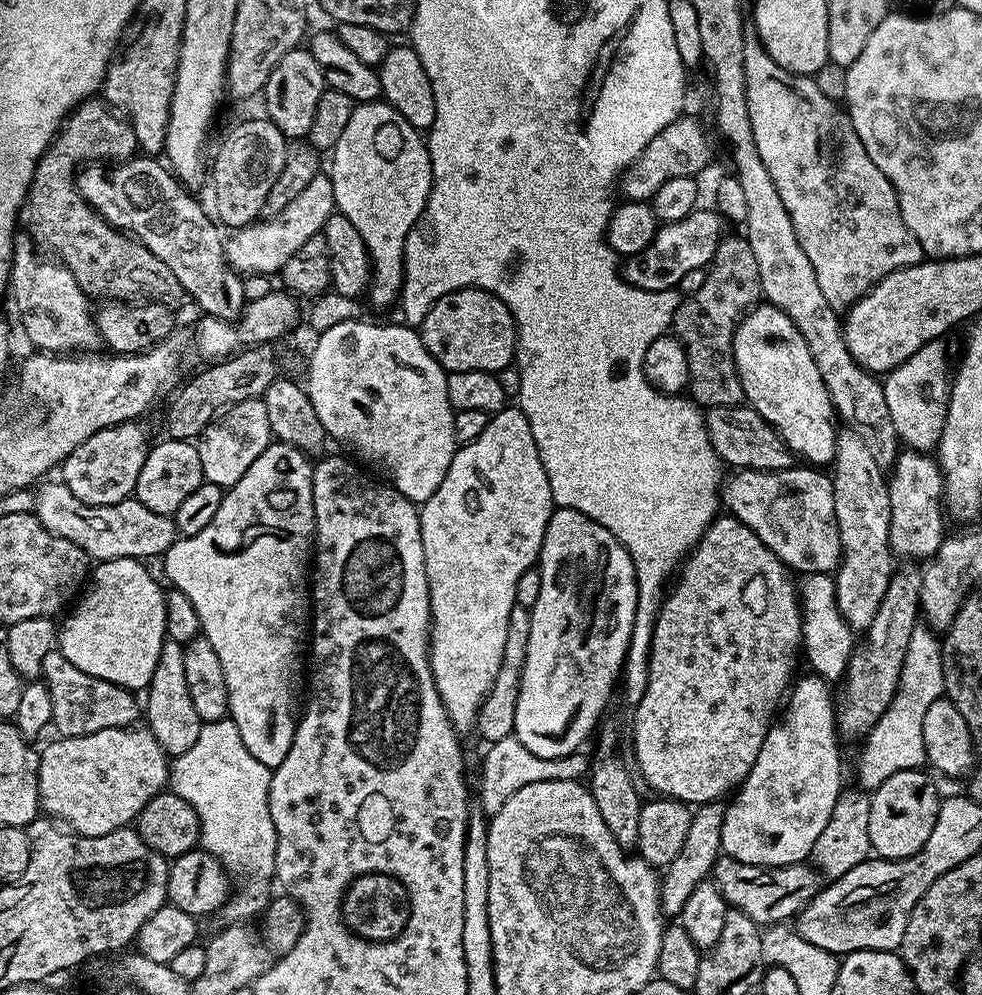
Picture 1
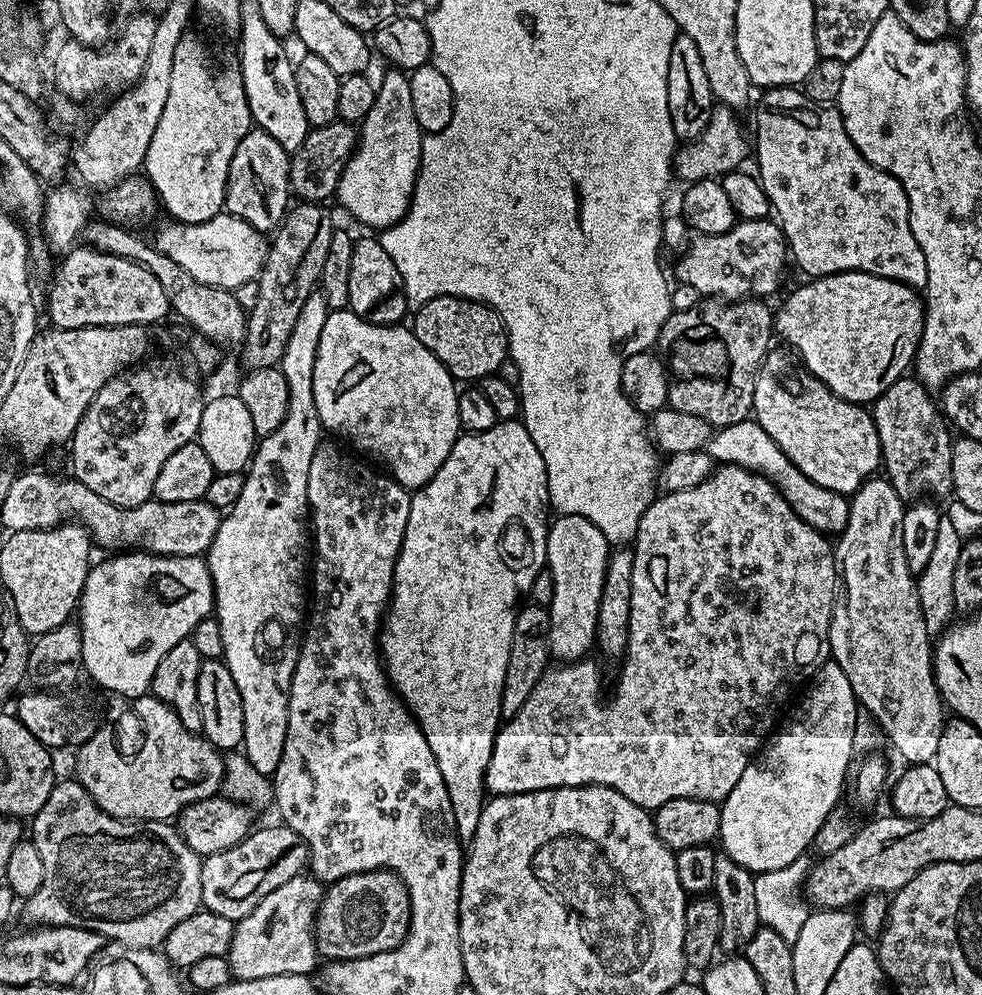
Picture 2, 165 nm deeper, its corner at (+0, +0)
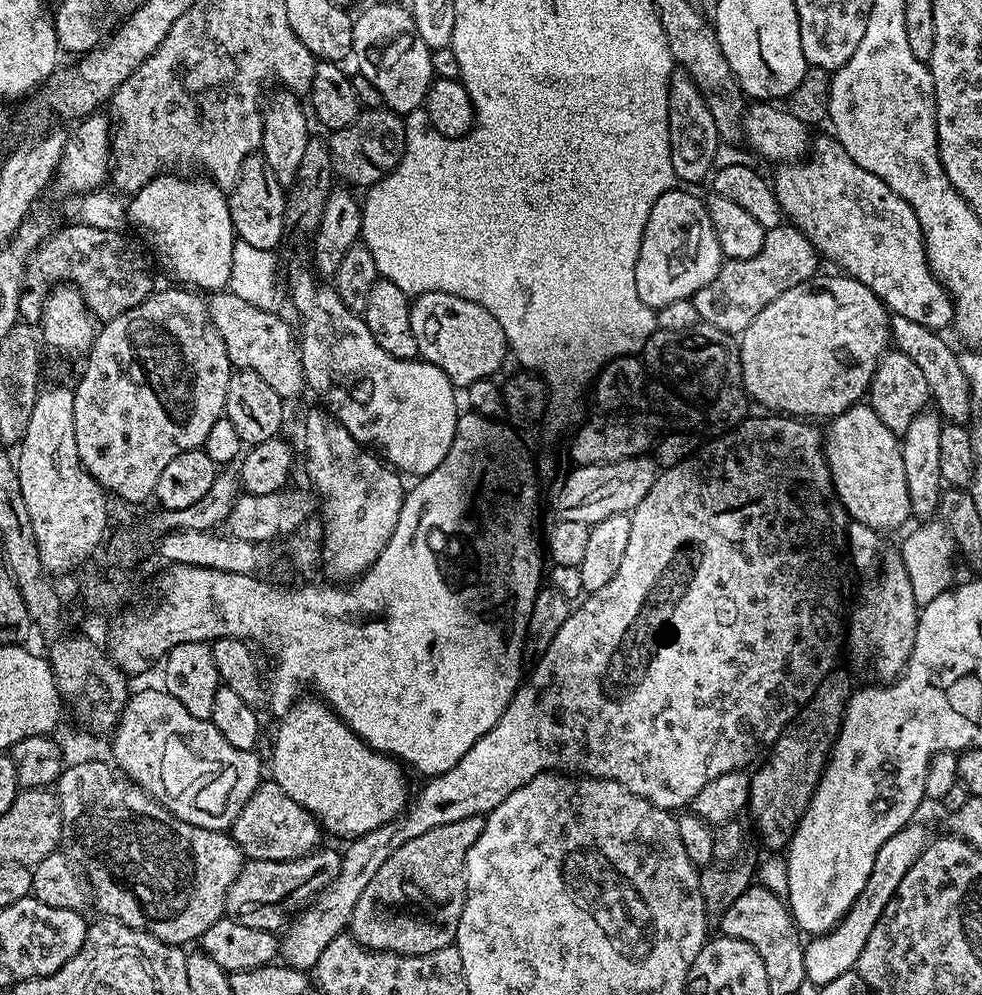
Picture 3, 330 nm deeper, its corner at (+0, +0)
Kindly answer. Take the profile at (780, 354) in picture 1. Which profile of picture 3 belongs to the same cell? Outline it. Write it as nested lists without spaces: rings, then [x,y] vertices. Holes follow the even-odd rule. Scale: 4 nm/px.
[[[857,402],[842,414],[831,417],[832,424],[823,437],[824,454],[833,472],[833,484],[847,515],[877,530],[900,528],[914,513],[910,504],[910,486],[906,484],[906,465],[902,462],[901,437],[891,432],[882,418],[867,403]]]

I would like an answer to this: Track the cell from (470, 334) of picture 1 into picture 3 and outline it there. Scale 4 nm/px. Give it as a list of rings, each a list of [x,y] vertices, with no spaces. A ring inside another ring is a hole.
[[[427,292],[417,296],[411,301],[411,306],[410,330],[414,334],[417,353],[434,366],[438,366],[438,370],[442,370],[442,374],[446,374],[446,378],[457,389],[467,390],[470,382],[487,380],[499,373],[502,366],[502,354],[506,354],[510,349],[502,326],[498,326],[498,318],[494,318],[490,310],[466,298],[458,298],[454,294],[445,292]]]

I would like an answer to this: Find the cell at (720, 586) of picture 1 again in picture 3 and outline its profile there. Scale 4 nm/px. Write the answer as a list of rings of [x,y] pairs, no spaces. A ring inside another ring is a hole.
[[[764,414],[768,416],[756,416],[745,418],[735,425],[731,430],[725,431],[717,438],[713,444],[706,443],[696,452],[695,455],[686,458],[679,464],[672,468],[665,468],[657,475],[656,481],[650,488],[650,492],[646,494],[642,502],[638,503],[635,509],[630,513],[632,521],[630,522],[630,543],[626,546],[626,555],[622,558],[621,566],[618,574],[614,574],[614,579],[609,585],[602,586],[602,590],[585,595],[569,611],[566,622],[562,622],[562,630],[558,630],[558,635],[554,637],[554,642],[550,642],[550,650],[546,650],[546,654],[542,654],[542,658],[537,660],[534,667],[531,669],[532,677],[525,679],[520,687],[516,689],[512,695],[512,701],[506,706],[506,710],[502,714],[502,718],[498,718],[498,722],[484,735],[478,738],[478,742],[474,742],[474,746],[470,746],[470,750],[466,750],[466,754],[462,754],[462,758],[458,758],[458,762],[454,766],[450,766],[450,770],[446,770],[442,774],[431,777],[427,781],[428,784],[420,793],[415,793],[411,799],[408,807],[395,816],[390,822],[386,822],[378,828],[378,830],[370,830],[366,834],[355,837],[351,841],[352,844],[348,849],[343,849],[340,858],[340,873],[329,882],[328,887],[323,892],[319,893],[307,906],[301,907],[299,911],[291,917],[290,923],[283,929],[282,935],[278,940],[278,956],[285,964],[289,964],[291,968],[303,968],[305,970],[315,969],[318,957],[322,955],[322,950],[326,950],[326,946],[338,938],[351,925],[352,915],[354,914],[354,906],[358,906],[358,898],[362,898],[362,890],[366,890],[370,878],[374,878],[374,874],[378,874],[378,866],[382,866],[382,862],[386,862],[386,858],[390,858],[390,854],[394,854],[394,850],[398,850],[398,846],[402,846],[410,838],[418,838],[422,834],[426,834],[426,830],[434,830],[434,826],[446,826],[454,822],[462,822],[466,818],[474,818],[475,816],[487,817],[488,813],[495,810],[502,802],[506,802],[506,798],[510,798],[510,794],[514,794],[514,790],[518,790],[522,786],[526,786],[526,782],[530,782],[536,776],[543,776],[551,773],[553,770],[559,770],[564,774],[583,774],[588,778],[595,778],[597,780],[617,780],[622,786],[626,786],[626,790],[630,790],[634,794],[638,794],[642,798],[646,798],[654,806],[659,808],[667,808],[669,810],[680,810],[685,806],[691,805],[694,794],[698,794],[698,790],[702,790],[702,786],[706,786],[706,782],[714,782],[714,778],[720,777],[721,774],[730,774],[731,772],[739,772],[747,769],[748,763],[765,750],[771,749],[772,745],[785,735],[786,729],[795,721],[796,717],[800,715],[800,709],[807,705],[811,700],[812,695],[818,690],[818,686],[822,681],[829,676],[829,674],[837,667],[836,655],[839,654],[840,648],[842,652],[842,641],[846,636],[846,608],[844,612],[844,587],[848,584],[848,570],[850,571],[850,557],[849,557],[849,541],[846,539],[846,511],[839,497],[836,496],[836,487],[833,484],[833,472],[829,468],[828,458],[824,454],[824,446],[822,443],[822,432],[815,428],[815,423],[809,422],[804,418],[797,418],[787,414]]]

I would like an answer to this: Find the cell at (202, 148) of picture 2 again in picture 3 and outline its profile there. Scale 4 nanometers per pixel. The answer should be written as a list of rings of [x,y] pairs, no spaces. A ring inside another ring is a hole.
[[[161,174],[153,178],[127,201],[128,219],[152,232],[152,248],[161,266],[177,276],[181,285],[198,290],[206,288],[211,294],[228,287],[231,252],[237,237],[232,231],[225,189],[207,178],[188,179],[192,178],[184,174]]]

